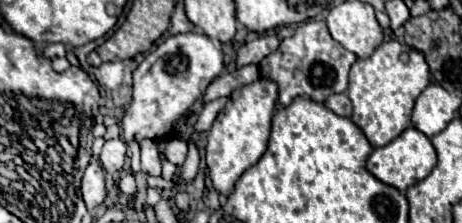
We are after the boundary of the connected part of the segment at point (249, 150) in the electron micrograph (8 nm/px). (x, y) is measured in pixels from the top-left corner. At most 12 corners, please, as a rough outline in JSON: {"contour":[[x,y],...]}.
{"contour":[[277,84],[231,94],[205,146],[223,196],[267,150]]}

